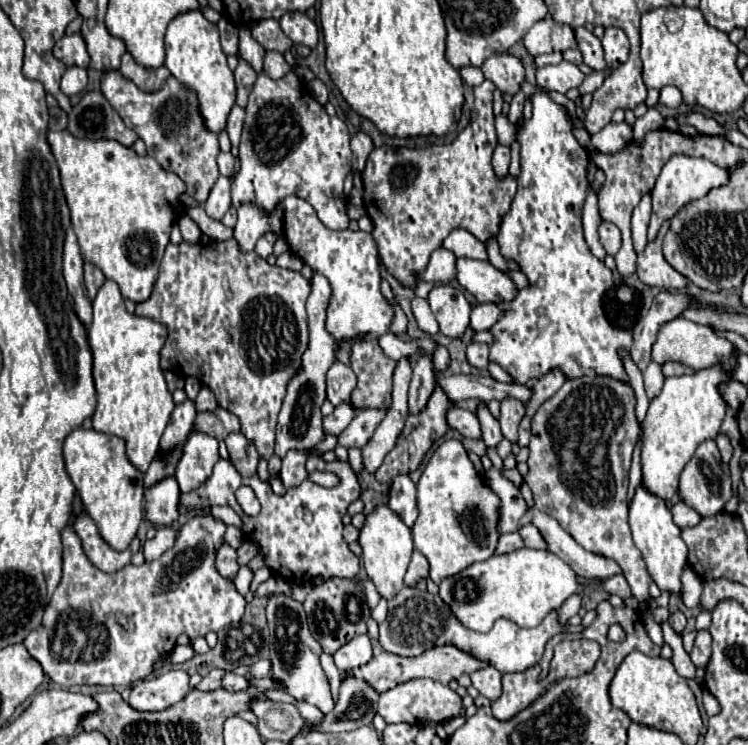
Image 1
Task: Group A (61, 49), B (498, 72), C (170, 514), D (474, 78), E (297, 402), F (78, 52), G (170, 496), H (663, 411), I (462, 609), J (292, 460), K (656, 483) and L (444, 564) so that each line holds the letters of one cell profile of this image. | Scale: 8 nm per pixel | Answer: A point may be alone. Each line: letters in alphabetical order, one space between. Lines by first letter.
A F
B
C G
D
E
H K
I
J
L

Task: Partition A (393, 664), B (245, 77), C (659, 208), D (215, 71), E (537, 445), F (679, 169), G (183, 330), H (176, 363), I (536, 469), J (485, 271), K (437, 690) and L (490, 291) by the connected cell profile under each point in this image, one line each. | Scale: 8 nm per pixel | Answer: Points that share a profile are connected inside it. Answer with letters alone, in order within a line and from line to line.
A
B
C F
D
E I
G H
J L
K

